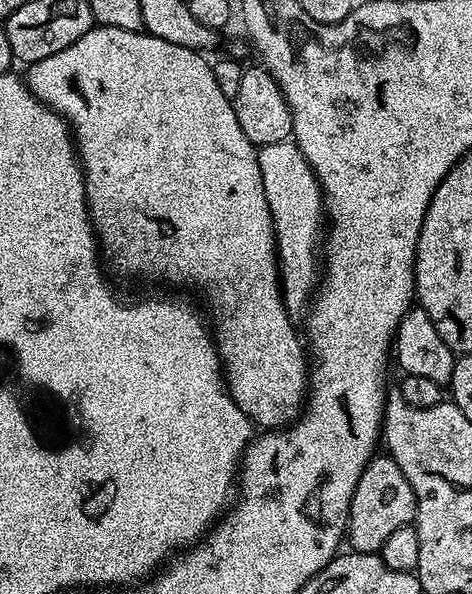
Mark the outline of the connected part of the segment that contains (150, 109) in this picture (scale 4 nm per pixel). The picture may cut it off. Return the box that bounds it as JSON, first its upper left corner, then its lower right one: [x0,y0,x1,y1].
[27,26,309,430]

